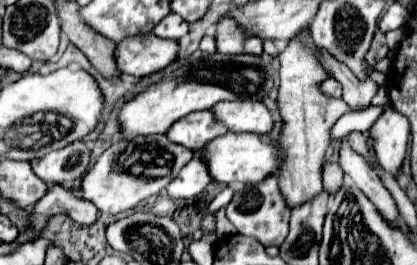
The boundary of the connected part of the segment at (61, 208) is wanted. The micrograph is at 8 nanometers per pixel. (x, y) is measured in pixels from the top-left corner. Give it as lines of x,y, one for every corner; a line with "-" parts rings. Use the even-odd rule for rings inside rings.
53,184
47,194
33,206
31,212
31,230
25,232
23,236
17,238
17,242
29,242
35,238
35,234
45,226
47,218
53,214
67,214
71,216
75,222
89,226
95,222
97,216
97,208
93,202
87,202
85,198
75,196
75,192
71,188
65,188
61,184

